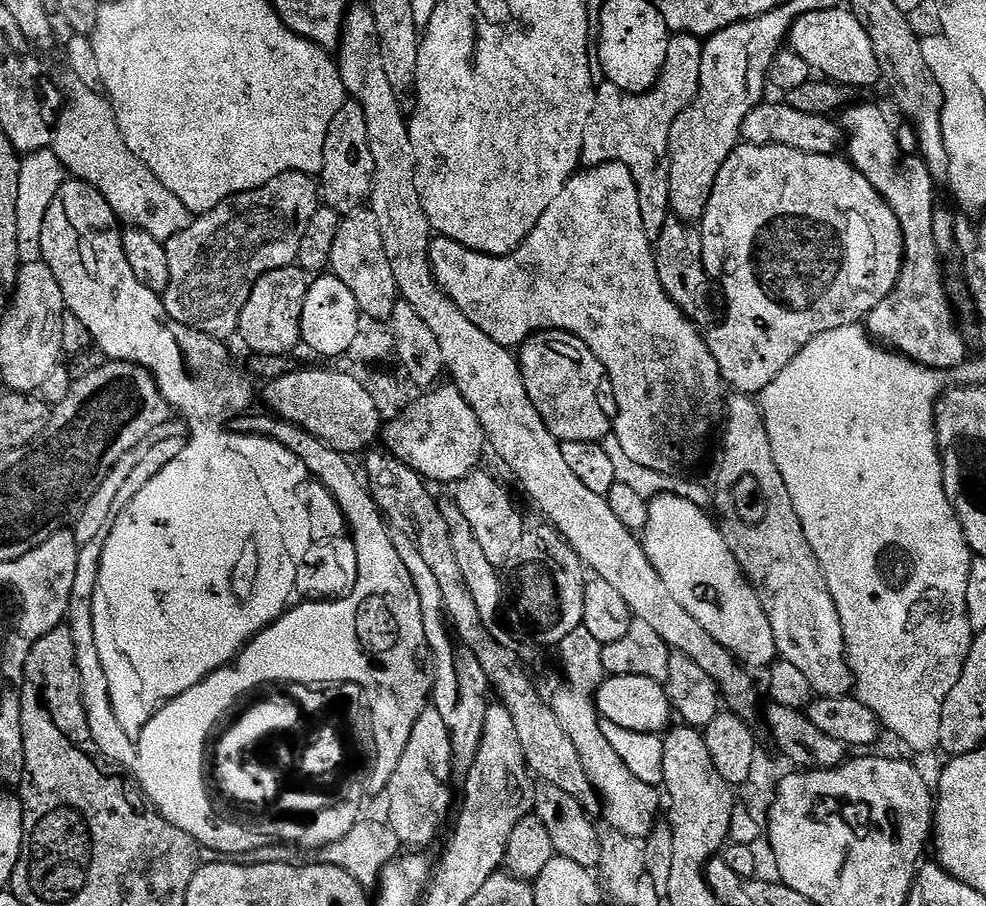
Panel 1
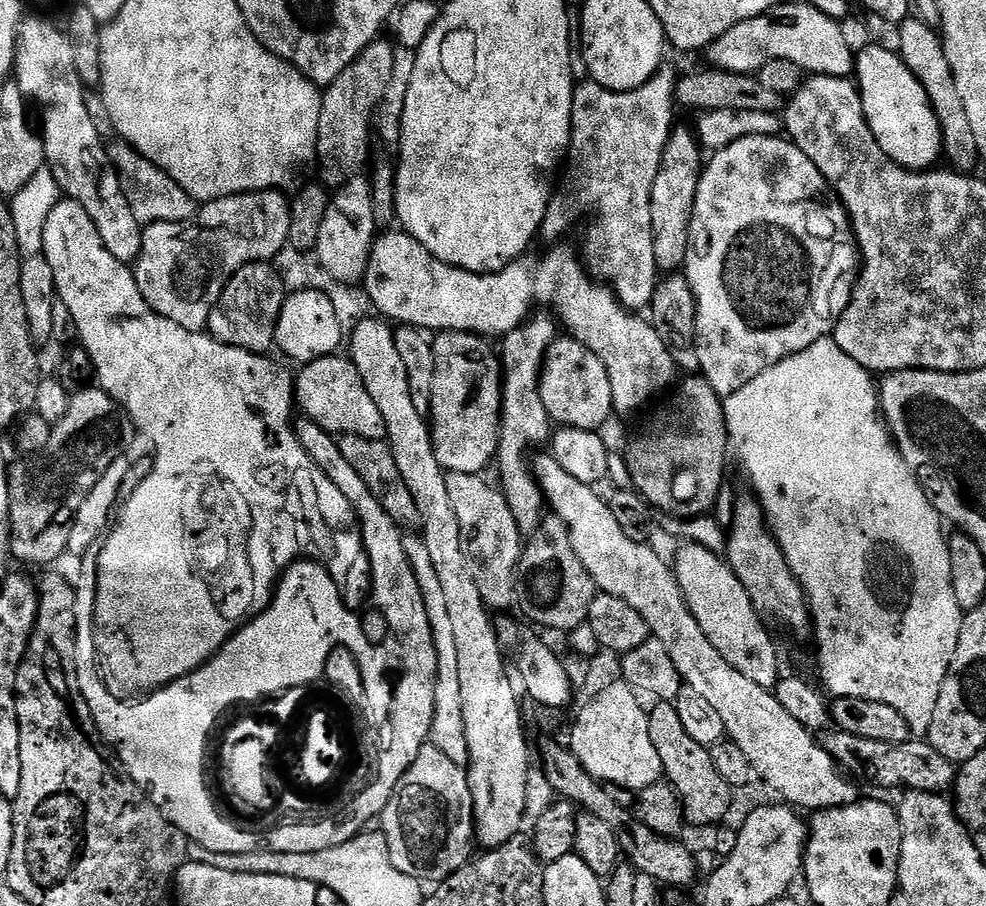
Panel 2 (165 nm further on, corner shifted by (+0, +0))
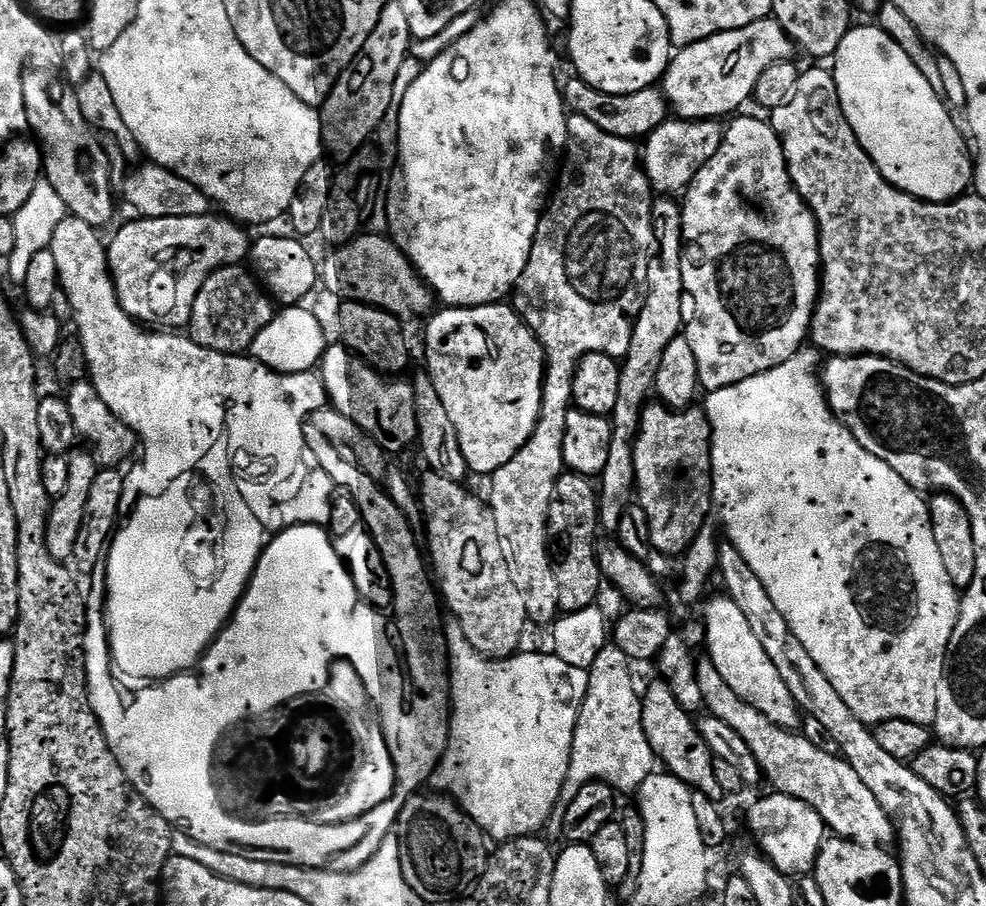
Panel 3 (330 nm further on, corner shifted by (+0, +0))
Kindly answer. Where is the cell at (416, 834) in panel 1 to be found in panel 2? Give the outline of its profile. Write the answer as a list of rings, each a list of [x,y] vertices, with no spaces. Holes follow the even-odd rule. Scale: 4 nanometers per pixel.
[[[431,742],[425,743],[414,762],[396,783],[393,796],[383,812],[382,822],[382,831],[390,850],[390,862],[402,870],[402,874],[410,874],[410,878],[421,882],[439,882],[450,878],[450,874],[462,870],[462,866],[470,863],[474,856],[472,795],[467,771],[461,765],[450,762],[450,758],[446,758],[446,754],[442,754],[442,750],[438,750]]]

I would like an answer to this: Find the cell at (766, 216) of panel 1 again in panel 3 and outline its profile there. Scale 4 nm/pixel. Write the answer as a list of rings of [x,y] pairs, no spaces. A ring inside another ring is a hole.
[[[740,114],[725,127],[722,144],[718,152],[688,185],[682,196],[682,234],[684,249],[682,250],[682,282],[684,295],[682,314],[684,327],[682,334],[690,342],[690,350],[694,350],[694,358],[698,362],[698,378],[701,389],[705,393],[722,390],[726,386],[734,386],[746,378],[754,378],[754,374],[762,374],[782,362],[786,362],[805,347],[812,331],[812,311],[816,308],[816,299],[820,297],[820,278],[822,265],[820,263],[820,231],[816,225],[814,214],[808,209],[808,204],[798,194],[788,173],[788,163],[784,157],[784,147],[780,135],[773,130],[767,119],[759,120],[756,116]]]

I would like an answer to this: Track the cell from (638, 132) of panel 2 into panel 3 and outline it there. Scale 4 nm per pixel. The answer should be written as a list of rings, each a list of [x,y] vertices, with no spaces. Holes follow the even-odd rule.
[[[575,114],[568,117],[568,143],[566,145],[566,153],[568,157],[564,160],[564,169],[560,172],[560,181],[555,181],[554,191],[551,193],[550,199],[547,201],[546,207],[540,213],[540,221],[538,222],[538,230],[534,238],[534,246],[530,258],[526,262],[526,270],[522,274],[518,285],[518,293],[520,297],[514,300],[516,313],[519,314],[526,322],[526,326],[530,326],[530,330],[538,338],[538,342],[544,347],[544,359],[546,367],[544,370],[544,385],[542,386],[542,402],[540,406],[540,417],[536,422],[536,429],[526,442],[526,446],[522,446],[522,450],[518,450],[518,454],[514,454],[514,458],[510,462],[506,462],[506,466],[502,466],[498,471],[492,473],[490,483],[492,483],[492,493],[486,496],[486,499],[494,514],[494,522],[498,522],[498,530],[504,537],[504,543],[508,547],[509,568],[511,576],[514,578],[515,586],[518,587],[518,594],[522,596],[522,602],[526,605],[526,612],[529,619],[533,623],[547,624],[553,623],[559,615],[558,602],[558,586],[555,574],[555,565],[551,558],[551,549],[548,543],[548,511],[550,510],[550,498],[554,494],[554,482],[558,482],[558,478],[564,471],[564,451],[562,450],[562,442],[564,441],[564,431],[566,430],[566,414],[573,407],[572,403],[572,387],[574,386],[574,374],[580,360],[591,352],[598,354],[606,354],[623,358],[630,350],[630,338],[632,331],[636,325],[636,317],[640,312],[640,308],[644,304],[644,293],[647,290],[647,267],[650,260],[654,256],[656,248],[654,230],[651,229],[651,212],[652,201],[654,199],[654,189],[648,181],[648,176],[644,173],[642,167],[642,152],[638,147],[635,139],[627,140],[620,138],[614,134],[606,134],[606,130],[600,130],[598,126],[594,126],[594,122],[590,122],[582,116]]]

